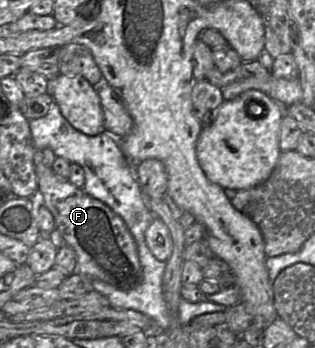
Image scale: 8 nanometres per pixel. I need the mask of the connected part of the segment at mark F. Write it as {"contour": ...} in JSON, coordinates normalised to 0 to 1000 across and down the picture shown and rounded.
{"contour":[[[114,431],[108,480],[121,517],[117,575],[165,612],[178,652],[206,698],[222,704],[244,733],[244,779],[292,802],[314,802],[384,833],[432,828],[454,802],[435,701],[394,632],[330,580],[289,566],[263,540],[248,540],[219,517],[181,506],[162,483],[133,471],[133,434]]]}

